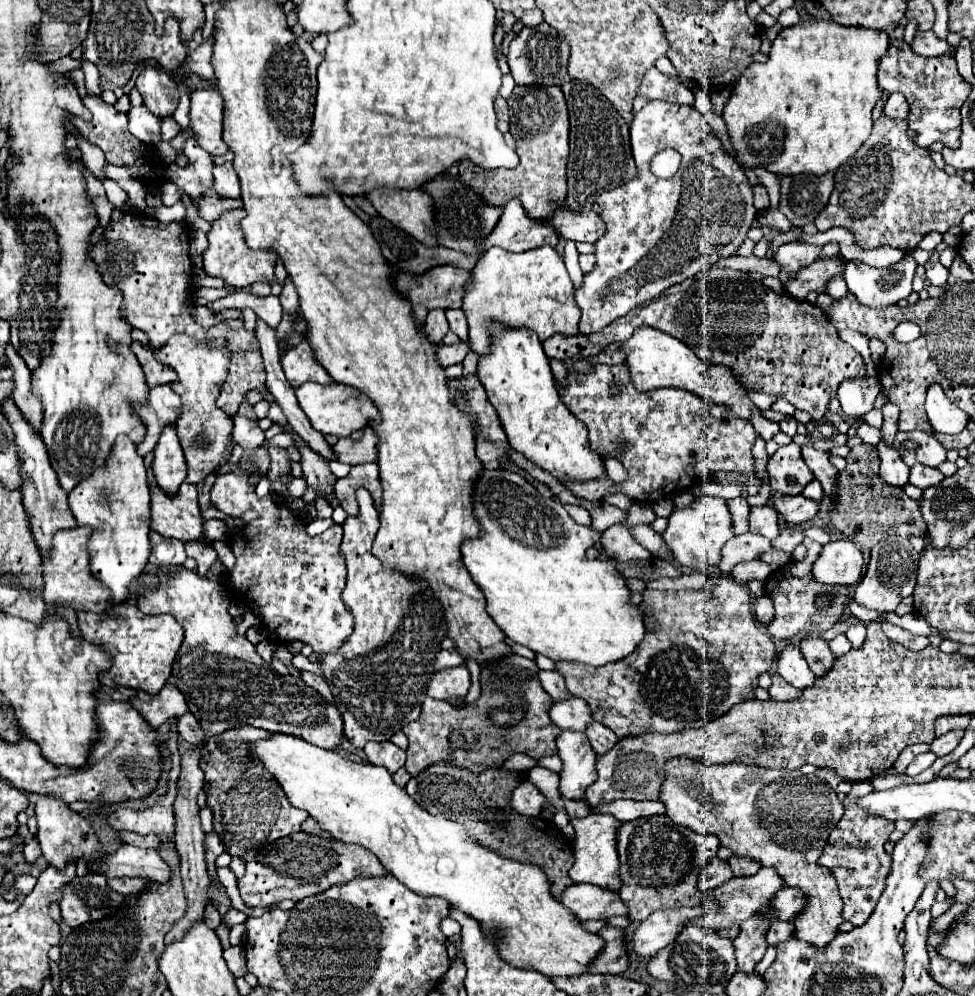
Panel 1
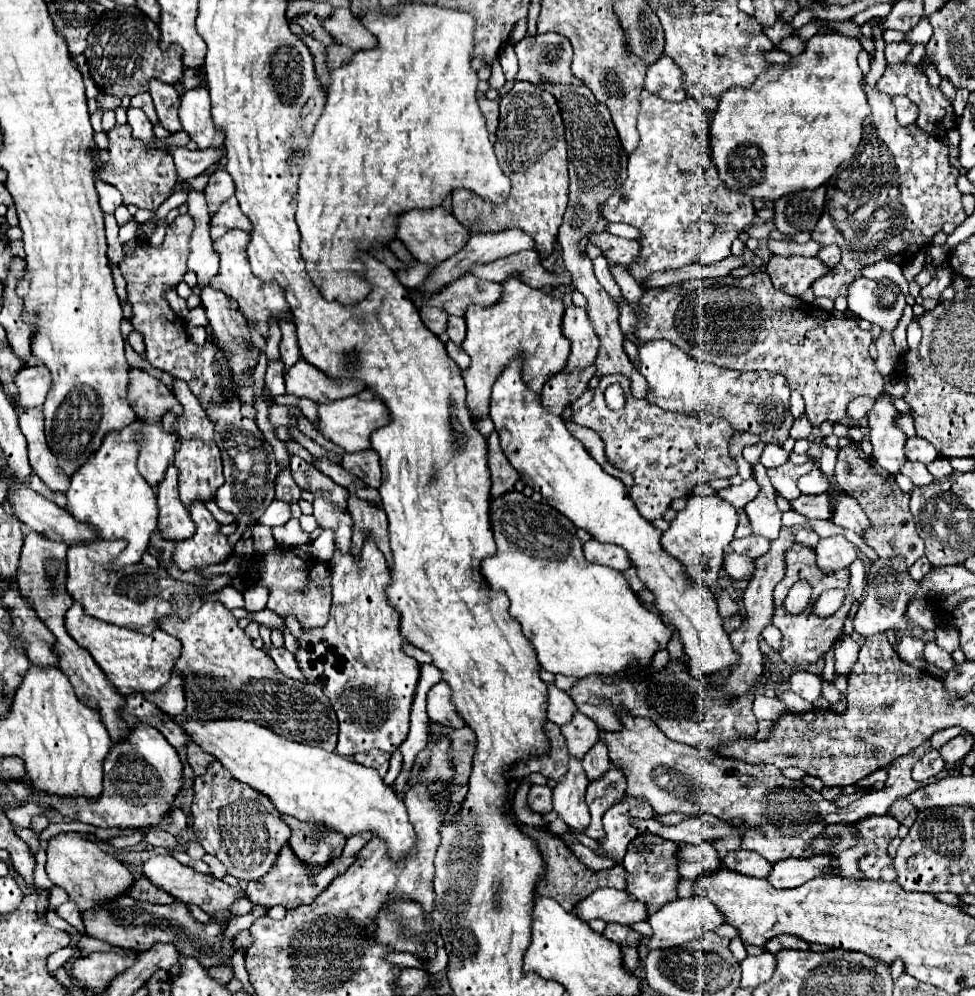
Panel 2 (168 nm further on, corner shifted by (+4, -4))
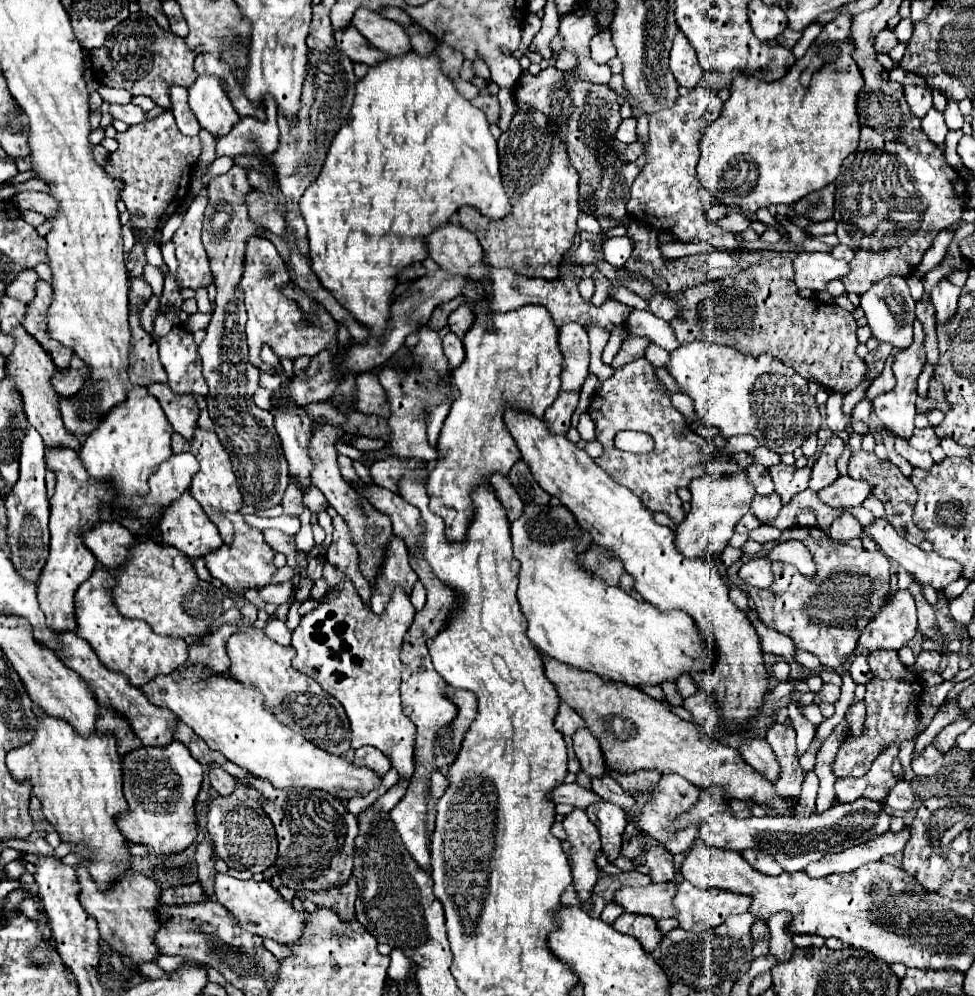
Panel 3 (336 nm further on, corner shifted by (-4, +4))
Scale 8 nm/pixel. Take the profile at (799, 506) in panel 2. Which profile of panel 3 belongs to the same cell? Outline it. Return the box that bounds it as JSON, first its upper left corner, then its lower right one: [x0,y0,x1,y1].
[818,476,872,508]

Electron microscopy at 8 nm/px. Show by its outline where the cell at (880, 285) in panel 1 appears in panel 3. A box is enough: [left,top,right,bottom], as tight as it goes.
[860,276,914,350]

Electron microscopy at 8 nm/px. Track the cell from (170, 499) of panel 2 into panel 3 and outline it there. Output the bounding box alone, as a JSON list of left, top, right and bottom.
[158,492,224,558]

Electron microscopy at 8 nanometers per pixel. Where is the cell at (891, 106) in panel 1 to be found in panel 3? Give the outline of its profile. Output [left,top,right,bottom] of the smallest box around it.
[904,86,932,118]

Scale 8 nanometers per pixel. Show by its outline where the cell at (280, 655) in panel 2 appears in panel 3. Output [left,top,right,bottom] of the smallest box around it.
[264,618,292,646]

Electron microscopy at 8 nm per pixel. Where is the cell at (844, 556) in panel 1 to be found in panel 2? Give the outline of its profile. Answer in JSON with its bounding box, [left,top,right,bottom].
[816,536,856,574]

